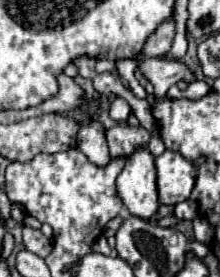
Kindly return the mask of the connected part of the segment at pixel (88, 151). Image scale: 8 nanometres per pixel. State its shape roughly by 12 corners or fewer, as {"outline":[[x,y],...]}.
{"outline":[[87,116],[77,148],[97,166],[109,162],[105,126]]}

